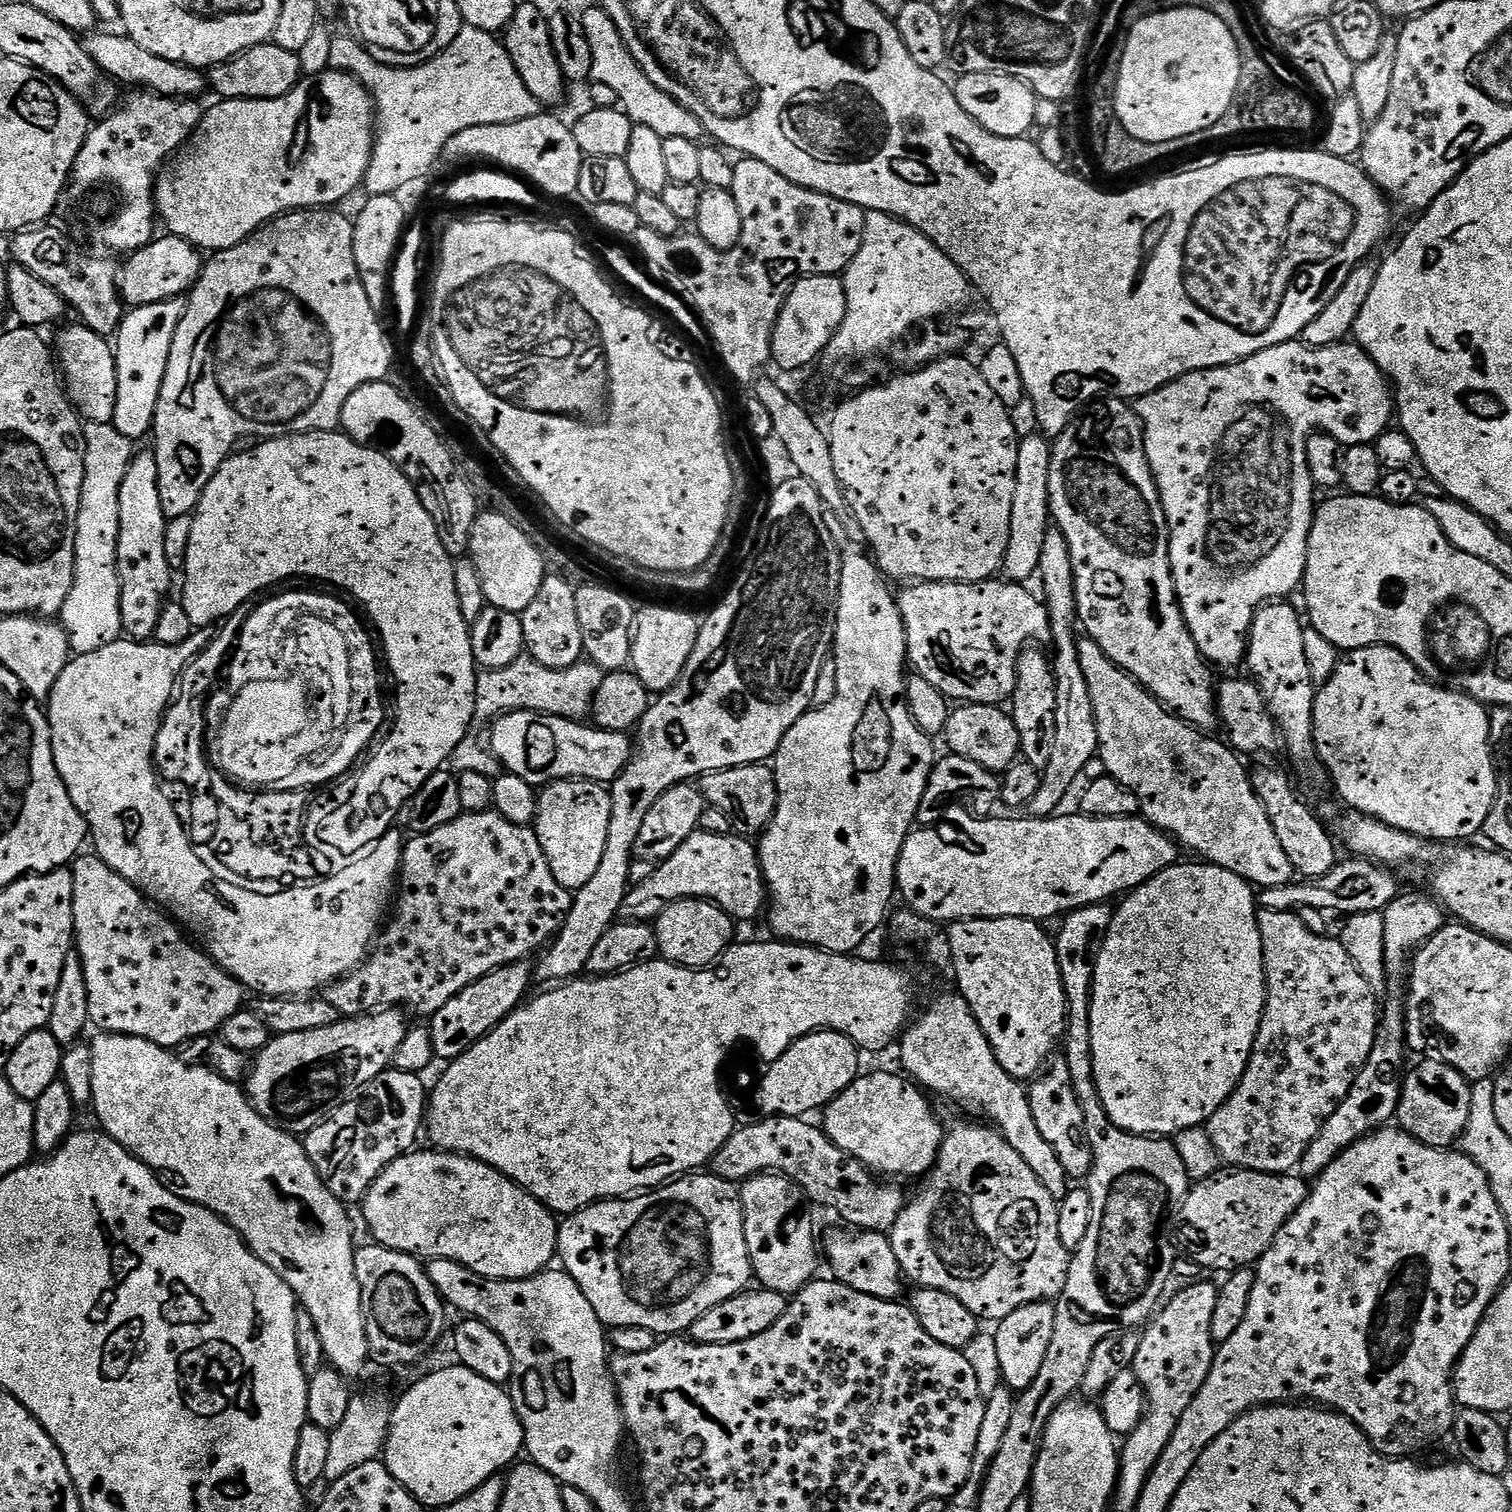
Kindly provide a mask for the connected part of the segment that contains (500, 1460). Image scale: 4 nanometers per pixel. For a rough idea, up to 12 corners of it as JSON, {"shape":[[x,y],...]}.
{"shape":[[463,1366],[395,1401],[382,1462],[432,1510],[524,1448],[511,1395]]}

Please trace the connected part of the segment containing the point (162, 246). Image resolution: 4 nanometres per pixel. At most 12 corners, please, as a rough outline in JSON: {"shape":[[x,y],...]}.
{"shape":[[157,235],[123,261],[120,295],[141,308],[191,293],[201,249]]}

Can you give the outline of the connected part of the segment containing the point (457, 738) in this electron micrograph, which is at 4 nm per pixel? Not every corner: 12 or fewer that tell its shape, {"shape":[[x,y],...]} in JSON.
{"shape":[[343,431],[231,455],[191,515],[194,626],[309,576],[380,631],[396,736],[337,837],[469,736],[478,665],[416,487]]}

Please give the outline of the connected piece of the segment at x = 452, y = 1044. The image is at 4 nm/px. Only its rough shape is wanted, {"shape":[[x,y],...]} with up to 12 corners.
{"shape":[[533,965],[484,975],[428,1022],[450,1062],[520,1006]]}

